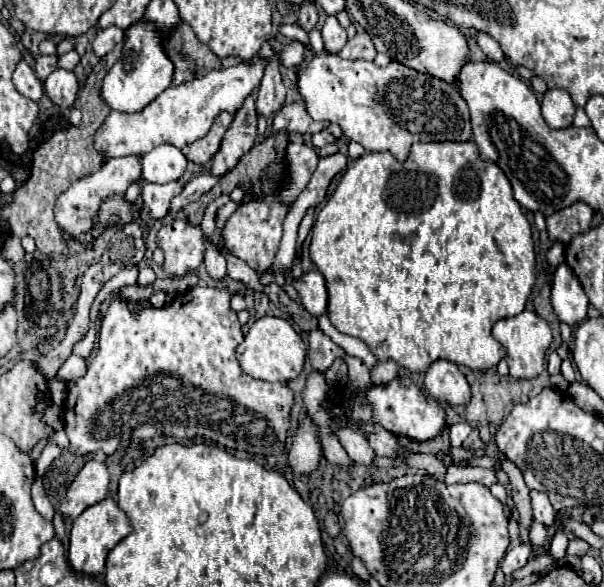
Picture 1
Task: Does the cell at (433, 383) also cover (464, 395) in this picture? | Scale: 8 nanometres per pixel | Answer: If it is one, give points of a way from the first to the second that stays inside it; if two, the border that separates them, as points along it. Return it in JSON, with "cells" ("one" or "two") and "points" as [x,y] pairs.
{"cells":"one","points":[[446,388]]}

